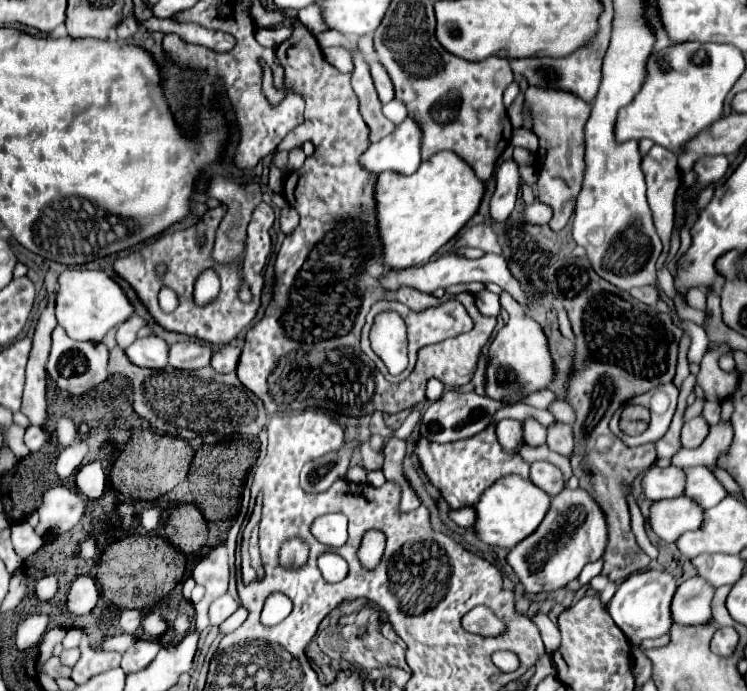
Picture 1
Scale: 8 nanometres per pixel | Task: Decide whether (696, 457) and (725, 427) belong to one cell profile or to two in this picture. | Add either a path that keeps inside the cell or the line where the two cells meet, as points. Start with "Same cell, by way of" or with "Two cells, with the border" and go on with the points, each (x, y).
Same cell, by way of (708, 445)

